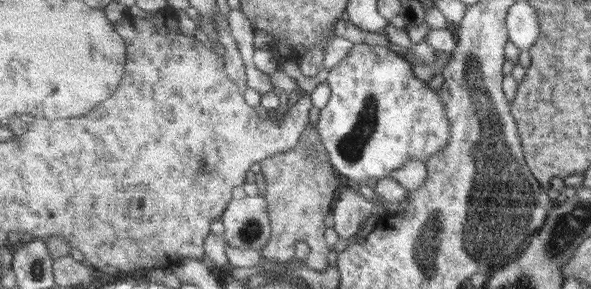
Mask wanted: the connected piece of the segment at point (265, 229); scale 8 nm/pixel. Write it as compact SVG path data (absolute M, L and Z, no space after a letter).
M263 195L233 199L223 216L223 220L227 227L227 232L224 236L226 241L234 247L239 247L243 250L249 250L250 248L263 250L265 246L270 244L270 240L274 236L270 202Z

